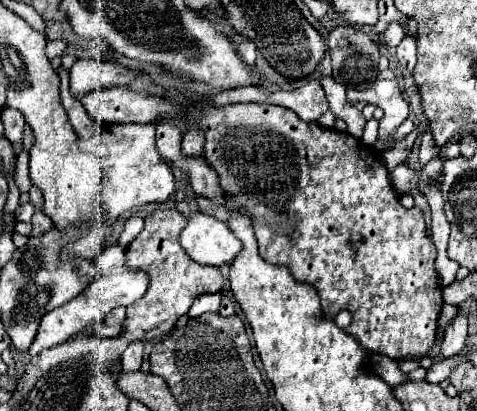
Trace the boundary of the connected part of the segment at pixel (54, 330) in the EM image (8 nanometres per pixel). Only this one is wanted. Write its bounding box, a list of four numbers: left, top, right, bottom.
[28,245,150,357]

